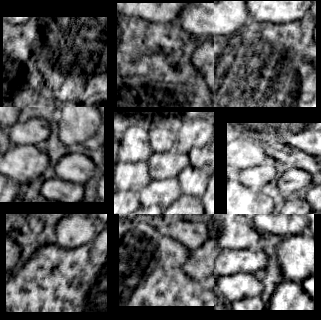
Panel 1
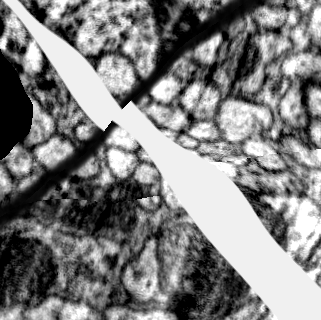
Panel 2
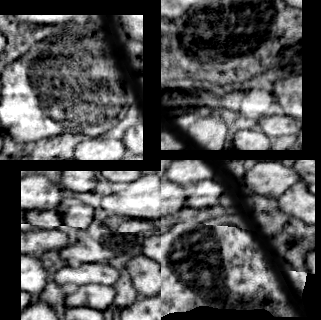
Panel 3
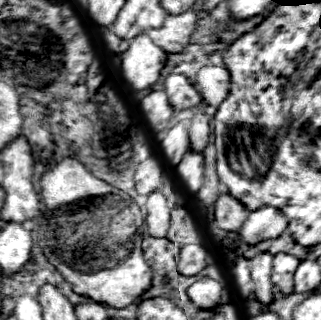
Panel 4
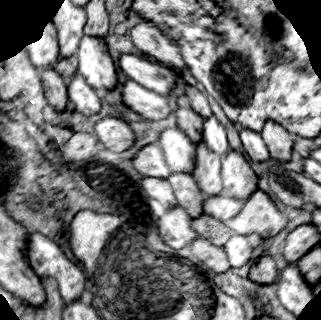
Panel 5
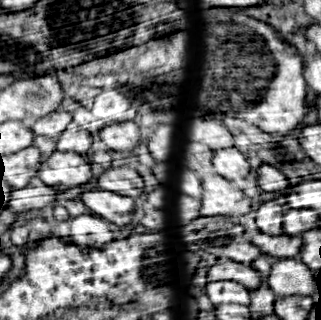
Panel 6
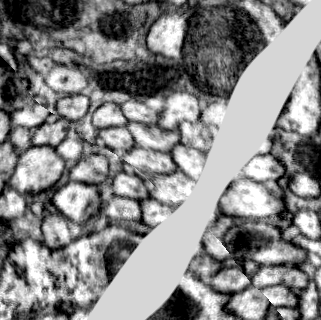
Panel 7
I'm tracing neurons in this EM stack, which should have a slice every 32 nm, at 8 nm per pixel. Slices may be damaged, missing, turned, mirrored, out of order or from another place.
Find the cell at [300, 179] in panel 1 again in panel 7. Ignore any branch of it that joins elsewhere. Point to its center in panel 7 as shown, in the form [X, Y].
[303, 185]

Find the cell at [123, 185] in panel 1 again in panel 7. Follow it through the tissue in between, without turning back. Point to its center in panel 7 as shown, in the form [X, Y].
[118, 139]

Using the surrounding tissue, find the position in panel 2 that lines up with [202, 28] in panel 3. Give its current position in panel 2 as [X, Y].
[30, 280]

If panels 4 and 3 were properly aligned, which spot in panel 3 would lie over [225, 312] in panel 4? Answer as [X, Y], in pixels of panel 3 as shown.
[49, 194]

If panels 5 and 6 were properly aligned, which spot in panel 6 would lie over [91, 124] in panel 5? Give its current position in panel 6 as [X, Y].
[95, 128]

